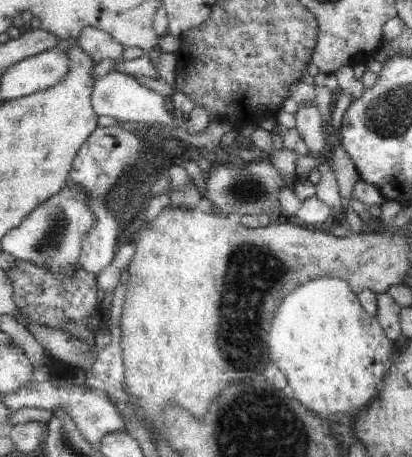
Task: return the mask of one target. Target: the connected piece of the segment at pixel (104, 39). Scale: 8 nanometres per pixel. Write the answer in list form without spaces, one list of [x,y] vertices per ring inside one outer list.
[[[85,28],[77,39],[83,52],[93,58],[93,63],[99,63],[101,60],[113,60],[117,63],[123,60],[122,54],[125,47],[117,43],[111,34],[97,28]]]

